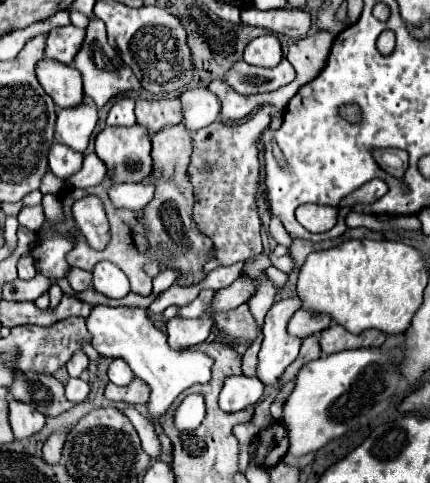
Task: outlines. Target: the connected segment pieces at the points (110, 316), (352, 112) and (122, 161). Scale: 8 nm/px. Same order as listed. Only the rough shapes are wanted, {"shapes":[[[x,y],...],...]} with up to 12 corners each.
{"shapes":[[[96,306],[86,318],[100,356],[148,384],[158,420],[212,358],[172,350],[146,308]],[[358,104],[340,106],[344,120],[358,124],[362,120]],[[142,124],[106,126],[96,154],[116,182],[152,172],[150,132]]]}

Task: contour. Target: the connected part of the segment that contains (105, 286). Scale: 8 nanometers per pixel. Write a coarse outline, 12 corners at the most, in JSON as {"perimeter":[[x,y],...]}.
{"perimeter":[[112,262],[94,266],[92,288],[106,298],[130,292],[126,274]]}

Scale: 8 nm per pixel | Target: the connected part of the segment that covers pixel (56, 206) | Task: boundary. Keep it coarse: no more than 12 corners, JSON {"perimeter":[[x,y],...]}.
{"perimeter":[[54,194],[42,198],[50,222],[60,222],[60,200]]}

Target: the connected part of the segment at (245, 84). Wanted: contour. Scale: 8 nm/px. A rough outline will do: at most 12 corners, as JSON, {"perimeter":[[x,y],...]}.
{"perimeter":[[240,60],[224,80],[240,94],[290,82],[290,62],[260,68]]}

